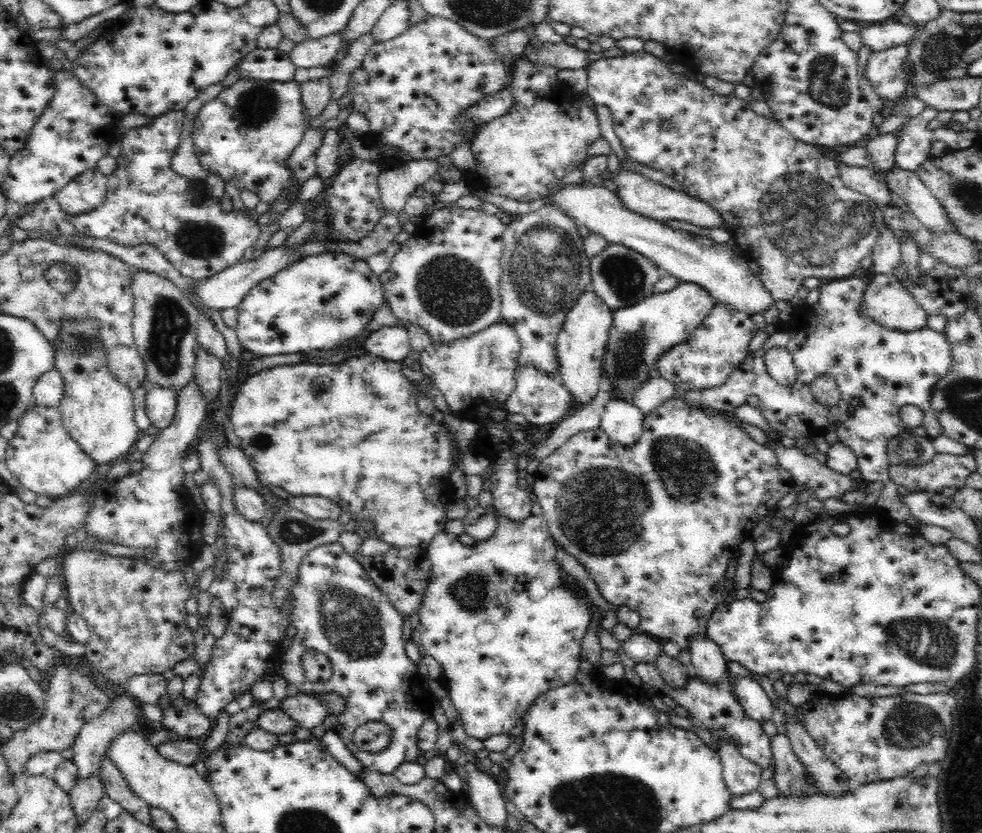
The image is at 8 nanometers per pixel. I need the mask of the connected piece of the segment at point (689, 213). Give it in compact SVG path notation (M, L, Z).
M622 168L619 174L615 174L614 181L618 185L618 198L630 212L638 213L657 221L678 220L678 222L688 222L694 224L698 228L721 228L725 224L724 217L706 204L702 200L692 198L686 193L665 187L662 184L652 182L644 176L636 174L636 172L628 172L626 168Z

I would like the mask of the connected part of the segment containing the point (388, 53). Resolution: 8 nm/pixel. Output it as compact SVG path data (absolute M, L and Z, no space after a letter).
M432 16L426 18L420 24L416 24L416 26L408 27L404 32L392 38L392 40L374 43L370 47L370 50L367 50L362 66L356 72L352 72L354 73L352 82L348 82L350 90L354 92L354 103L352 103L354 112L362 112L362 115L370 120L372 132L378 132L376 134L376 146L368 146L368 148L376 149L378 144L392 144L392 146L404 148L410 158L420 160L421 158L437 159L438 156L450 156L452 150L456 149L462 142L470 143L472 138L482 130L482 125L474 126L474 124L470 124L464 118L466 110L470 110L473 106L476 106L478 102L482 101L482 98L506 88L506 82L508 82L509 72L507 67L505 67L502 60L494 56L493 51L489 50L490 47L487 39L478 38L477 35L470 34L470 31L467 31L457 22L448 20L447 18Z

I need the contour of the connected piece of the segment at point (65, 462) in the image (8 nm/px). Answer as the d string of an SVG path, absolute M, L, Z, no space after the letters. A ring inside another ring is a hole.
M33 406L23 412L14 436L7 440L5 464L21 488L53 501L70 496L99 470L98 464L65 429L60 409L45 406Z

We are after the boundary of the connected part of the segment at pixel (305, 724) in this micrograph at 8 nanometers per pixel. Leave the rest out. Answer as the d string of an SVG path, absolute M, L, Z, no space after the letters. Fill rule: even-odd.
M298 693L280 700L277 709L281 710L298 729L312 729L318 726L326 715L324 706L314 696L319 694Z

